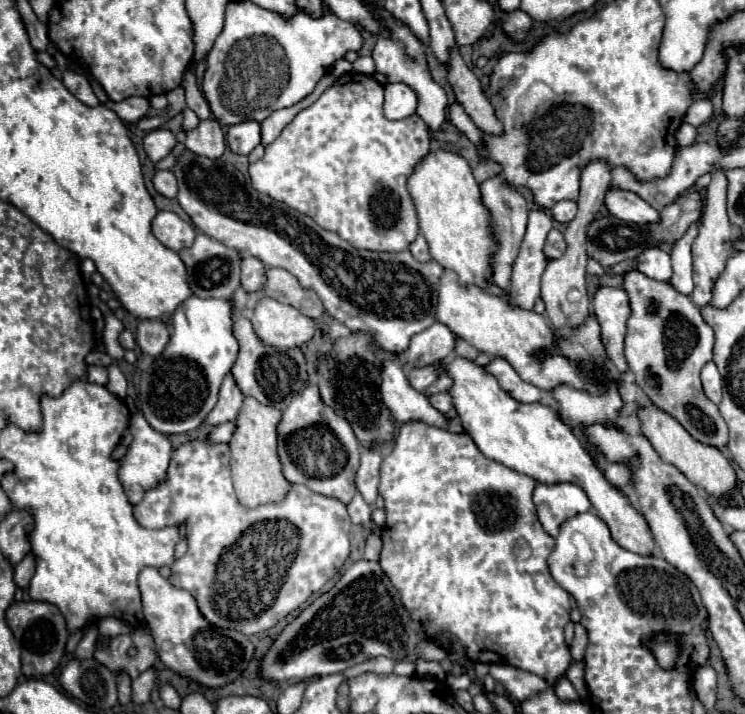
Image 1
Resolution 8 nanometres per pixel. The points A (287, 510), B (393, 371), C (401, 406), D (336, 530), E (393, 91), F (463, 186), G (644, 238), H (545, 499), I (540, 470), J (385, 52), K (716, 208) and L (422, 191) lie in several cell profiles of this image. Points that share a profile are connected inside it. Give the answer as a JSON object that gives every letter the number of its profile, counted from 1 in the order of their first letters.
{"A":1,"B":2,"C":2,"D":1,"E":3,"F":4,"G":5,"H":6,"I":7,"J":8,"K":9,"L":4}

